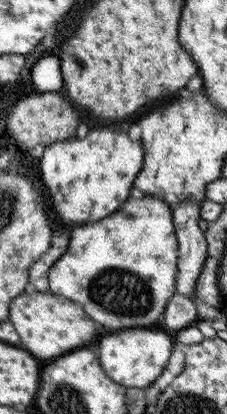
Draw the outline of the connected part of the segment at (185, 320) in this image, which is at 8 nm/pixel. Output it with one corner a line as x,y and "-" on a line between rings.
175,294
165,304
162,328
173,333
177,330
190,327
198,319
197,311
189,298

